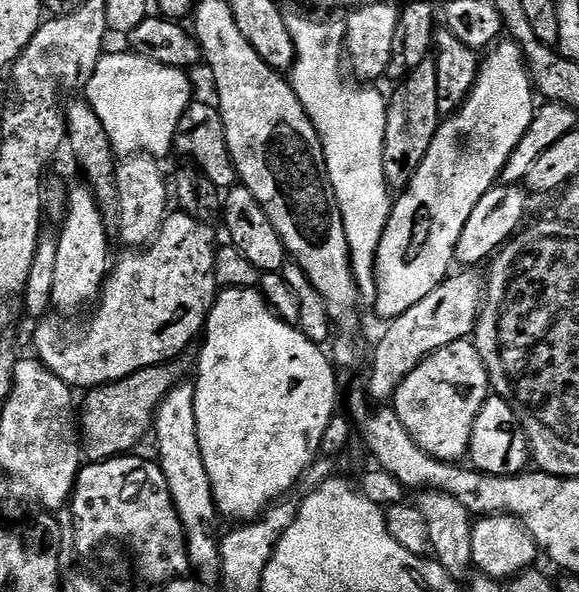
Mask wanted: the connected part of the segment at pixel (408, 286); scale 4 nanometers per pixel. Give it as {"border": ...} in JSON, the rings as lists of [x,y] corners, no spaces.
{"border":[[[515,42],[504,43],[497,43],[485,55],[489,56],[483,57],[476,85],[470,90],[464,105],[441,123],[434,134],[434,142],[430,142],[430,150],[426,150],[426,158],[422,158],[422,166],[418,166],[418,174],[414,174],[410,186],[395,197],[392,213],[386,220],[386,230],[382,232],[382,242],[374,245],[377,268],[374,308],[380,311],[384,322],[391,322],[397,316],[406,314],[410,306],[422,302],[430,290],[448,279],[448,267],[453,267],[458,234],[462,234],[466,218],[470,218],[482,194],[497,187],[510,154],[514,154],[518,142],[522,142],[528,127],[532,125],[534,89],[532,79],[528,77],[528,66],[524,63],[524,51]]]}

